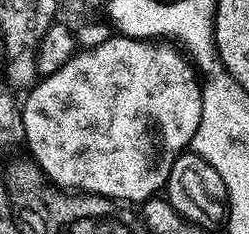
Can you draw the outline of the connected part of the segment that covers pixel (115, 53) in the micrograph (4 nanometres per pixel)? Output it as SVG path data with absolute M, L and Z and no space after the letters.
M114 34L110 37L110 40L101 42L95 48L82 48L81 50L75 51L73 58L68 62L64 62L64 66L60 66L60 70L56 70L56 74L51 76L43 76L29 89L30 92L26 96L26 101L21 101L20 107L22 110L22 125L24 126L24 144L30 147L29 155L32 157L34 163L38 164L42 168L42 173L45 174L46 179L53 181L59 188L63 190L77 190L82 194L93 194L95 196L109 196L111 200L115 202L123 202L122 200L138 200L137 202L145 202L155 194L161 193L166 187L166 180L170 177L170 171L174 165L174 159L182 155L183 152L187 151L191 147L196 130L200 126L200 114L202 113L202 85L200 83L199 73L196 71L195 65L191 63L185 55L181 56L174 48L169 48L166 44L158 44L162 42L155 42L153 39L148 40L133 40L130 36L123 36L121 34Z

